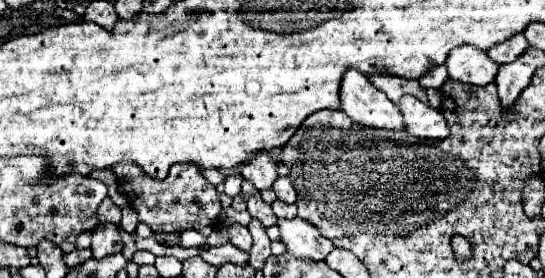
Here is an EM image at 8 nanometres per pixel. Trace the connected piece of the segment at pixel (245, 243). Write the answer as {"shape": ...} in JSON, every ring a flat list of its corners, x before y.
{"shape":[[231,225,229,243,233,243,241,251,249,251,251,249,251,235,249,235,247,227,243,227,243,225]]}

